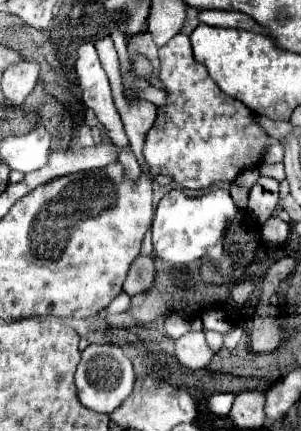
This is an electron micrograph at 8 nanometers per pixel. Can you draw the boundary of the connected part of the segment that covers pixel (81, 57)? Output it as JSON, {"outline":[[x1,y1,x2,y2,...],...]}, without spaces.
{"outline":[[87,39,77,41,77,49,73,55,73,67,77,73,77,81,79,81,79,89,81,89,85,107,95,111,97,119,105,125,109,139,115,141,115,145,127,149,129,141,123,131,121,117,113,105,107,75,99,65,99,57,97,57,97,51,91,41,87,41]]}

